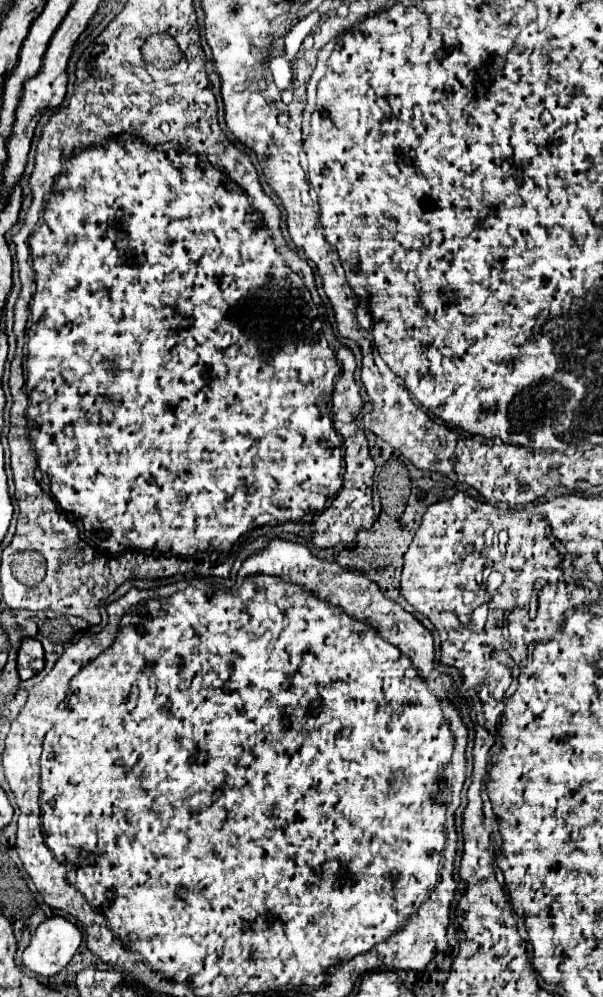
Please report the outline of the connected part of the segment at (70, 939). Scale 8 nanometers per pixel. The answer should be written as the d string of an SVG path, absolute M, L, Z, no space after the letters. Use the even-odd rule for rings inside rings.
M64 917L46 919L22 953L22 963L36 975L52 977L60 973L80 947L80 929Z

